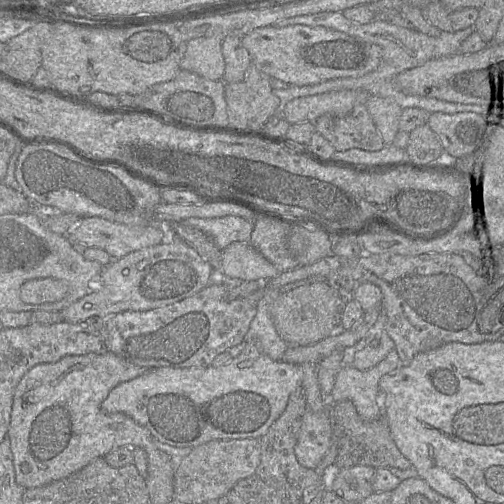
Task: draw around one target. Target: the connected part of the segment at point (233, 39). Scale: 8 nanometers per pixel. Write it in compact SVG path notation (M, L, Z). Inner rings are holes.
M238 35L225 36L222 41L222 54L225 62L222 81L224 83L242 81L252 64L249 52L242 45L242 37Z

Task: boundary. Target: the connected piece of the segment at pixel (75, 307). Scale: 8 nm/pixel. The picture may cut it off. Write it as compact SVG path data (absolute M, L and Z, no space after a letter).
M176 237L131 252L104 267L93 293L62 310L63 321L80 323L91 317L106 317L124 311L147 311L190 297L216 280L211 264L190 245Z

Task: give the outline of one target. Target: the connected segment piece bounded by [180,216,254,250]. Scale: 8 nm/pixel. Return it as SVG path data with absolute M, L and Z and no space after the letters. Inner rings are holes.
M224 216L219 218L191 217L180 223L201 230L220 250L223 250L234 242L249 243L254 227L253 222L253 220L237 216Z

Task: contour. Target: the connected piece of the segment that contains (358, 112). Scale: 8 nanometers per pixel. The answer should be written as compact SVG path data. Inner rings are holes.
M365 103L355 105L344 116L324 114L313 124L315 132L328 140L338 152L354 148L379 151L385 147Z

